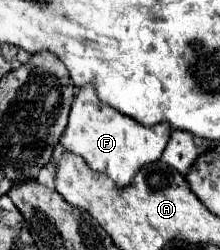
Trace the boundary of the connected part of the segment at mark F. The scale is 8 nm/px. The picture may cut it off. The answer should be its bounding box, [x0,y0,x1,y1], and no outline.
[61,85,171,187]

